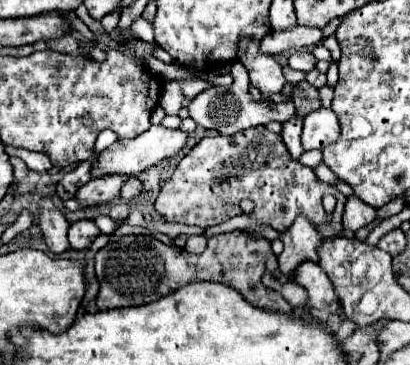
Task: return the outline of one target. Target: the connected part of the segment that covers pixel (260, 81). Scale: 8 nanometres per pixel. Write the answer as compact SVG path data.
M242 41L238 51L238 61L248 69L250 83L262 93L262 95L276 95L286 85L286 79L282 75L282 67L276 63L272 55L260 55L258 53L258 41Z

